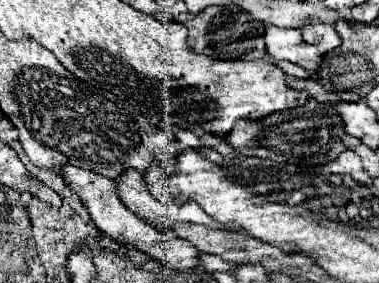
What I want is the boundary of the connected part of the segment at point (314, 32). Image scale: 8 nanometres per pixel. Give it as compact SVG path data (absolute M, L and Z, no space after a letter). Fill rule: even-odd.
M318 23L318 27L306 27L306 31L302 31L302 37L306 43L320 45L326 53L334 51L340 45L340 37L338 37L336 29L334 27L322 27L322 23Z

